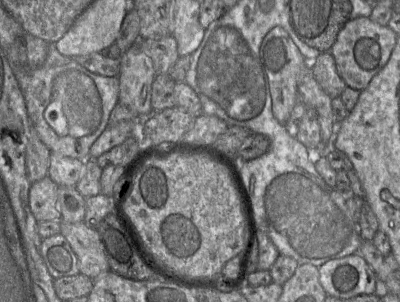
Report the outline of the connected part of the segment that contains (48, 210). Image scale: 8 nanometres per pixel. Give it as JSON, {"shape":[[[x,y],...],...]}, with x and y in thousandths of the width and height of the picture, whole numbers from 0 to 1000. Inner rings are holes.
{"shape":[[[123,583],[80,609],[73,639],[78,702],[95,735],[153,728],[153,702],[143,685],[145,623]]]}

